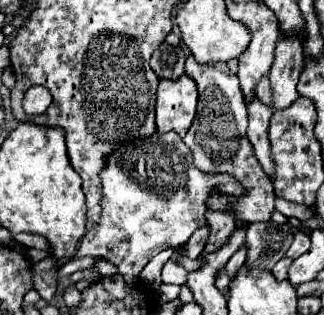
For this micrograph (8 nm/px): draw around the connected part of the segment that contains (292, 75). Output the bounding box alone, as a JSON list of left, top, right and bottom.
[270,37,304,111]

